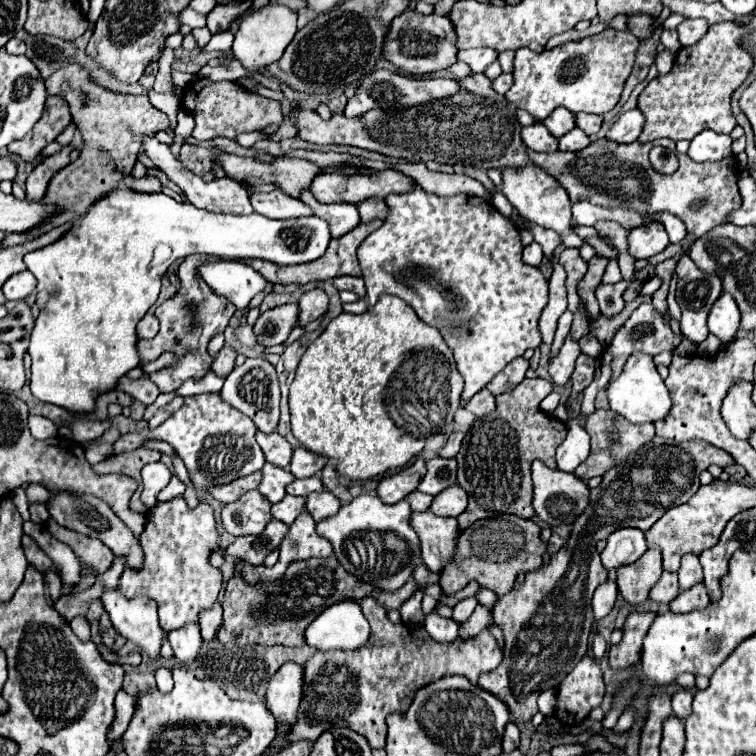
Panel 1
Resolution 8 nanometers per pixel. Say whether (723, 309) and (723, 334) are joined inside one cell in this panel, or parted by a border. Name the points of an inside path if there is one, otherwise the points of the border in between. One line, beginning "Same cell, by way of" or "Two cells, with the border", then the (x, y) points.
Same cell, by way of (724, 322)

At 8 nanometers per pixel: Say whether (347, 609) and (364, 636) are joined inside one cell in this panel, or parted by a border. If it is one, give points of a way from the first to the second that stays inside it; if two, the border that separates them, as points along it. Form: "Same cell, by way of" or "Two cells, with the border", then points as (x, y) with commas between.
Same cell, by way of (349, 627)

